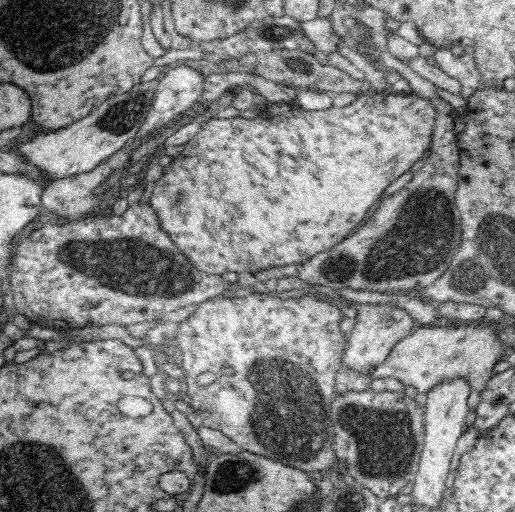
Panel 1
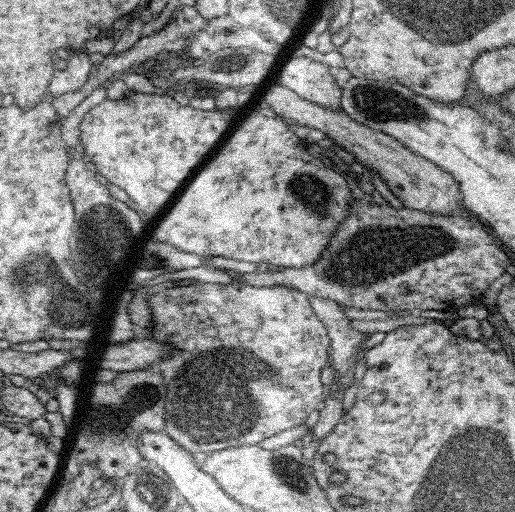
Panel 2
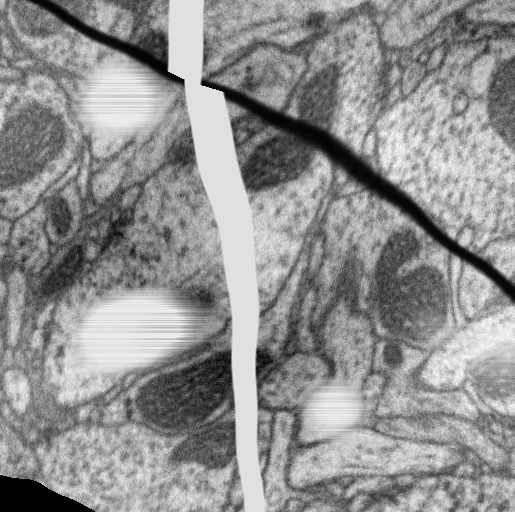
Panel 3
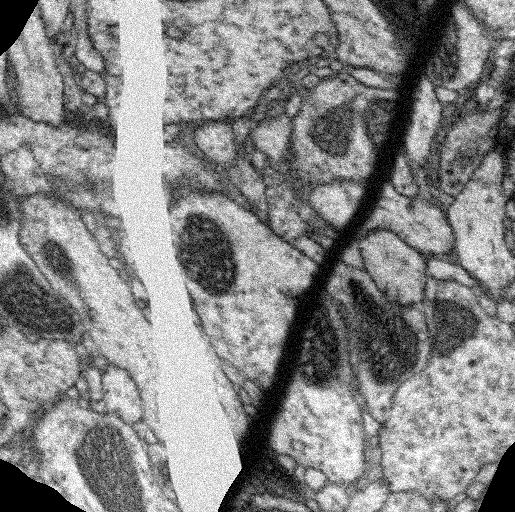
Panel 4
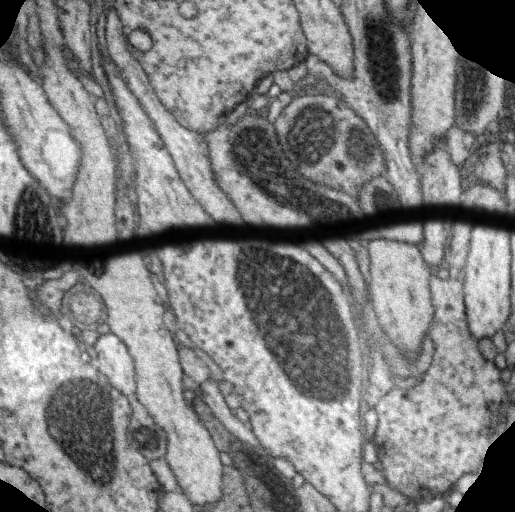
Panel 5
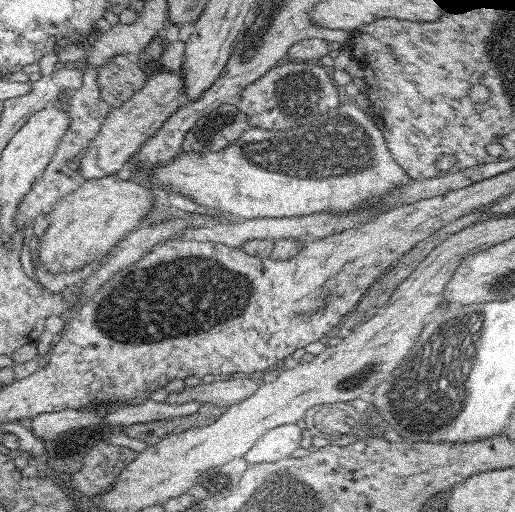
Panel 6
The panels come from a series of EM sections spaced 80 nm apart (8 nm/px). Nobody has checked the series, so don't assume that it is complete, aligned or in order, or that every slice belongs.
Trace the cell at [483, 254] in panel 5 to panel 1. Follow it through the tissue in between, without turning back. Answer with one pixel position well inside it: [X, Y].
[445, 408]

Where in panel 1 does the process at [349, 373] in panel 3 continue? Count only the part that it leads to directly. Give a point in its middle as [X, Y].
[429, 357]

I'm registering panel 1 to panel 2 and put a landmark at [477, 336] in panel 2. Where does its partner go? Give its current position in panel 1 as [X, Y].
[28, 354]

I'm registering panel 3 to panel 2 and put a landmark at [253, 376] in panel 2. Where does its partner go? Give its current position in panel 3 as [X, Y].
[395, 264]

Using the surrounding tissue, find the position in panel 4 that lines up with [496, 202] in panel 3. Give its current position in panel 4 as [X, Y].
[290, 6]

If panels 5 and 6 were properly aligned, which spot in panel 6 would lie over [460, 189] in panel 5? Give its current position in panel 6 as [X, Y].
[152, 72]

